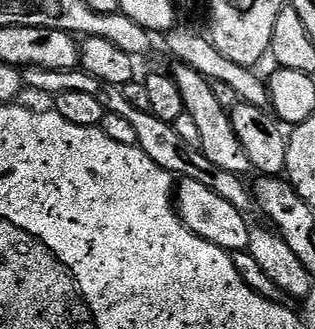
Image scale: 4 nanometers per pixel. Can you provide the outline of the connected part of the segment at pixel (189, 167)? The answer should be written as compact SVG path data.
M31 67L25 72L24 83L27 88L30 86L34 91L43 91L44 94L50 95L49 97L56 97L60 93L69 91L89 93L92 97L96 97L96 101L100 101L100 105L107 113L116 117L124 117L130 122L132 129L136 129L139 149L148 153L148 157L152 157L152 161L156 161L156 165L160 165L179 180L191 179L200 181L200 185L208 185L208 189L220 193L220 197L224 197L224 201L232 201L232 205L236 205L236 209L240 209L244 213L249 212L249 207L255 206L254 198L247 184L245 187L242 184L245 182L239 176L220 169L220 165L212 165L212 161L208 161L208 157L204 157L201 150L184 145L184 141L176 133L173 123L165 123L158 119L149 109L135 109L133 105L128 105L128 101L124 101L121 87L114 87L111 83L100 81L96 77L87 75L81 69L49 71L46 68L38 67Z

